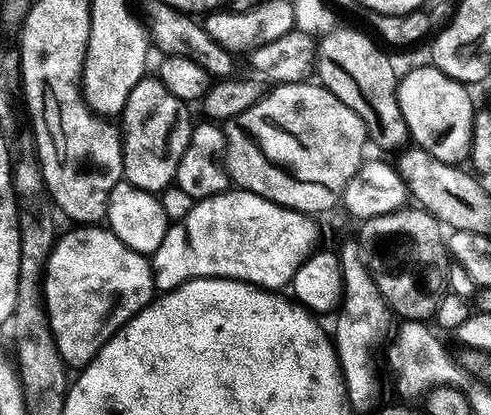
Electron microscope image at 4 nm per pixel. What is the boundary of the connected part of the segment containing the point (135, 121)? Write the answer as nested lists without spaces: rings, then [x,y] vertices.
[[[143,78],[132,86],[132,94],[128,94],[128,102],[120,114],[120,131],[122,133],[122,174],[132,186],[140,186],[140,190],[148,190],[161,194],[176,181],[176,170],[180,166],[180,158],[184,158],[184,150],[188,150],[192,119],[187,101],[176,98],[168,86],[164,86],[157,78]]]

